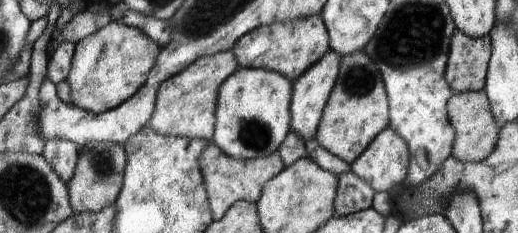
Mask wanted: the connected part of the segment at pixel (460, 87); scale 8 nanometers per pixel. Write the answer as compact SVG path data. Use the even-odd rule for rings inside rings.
M460 30L453 33L445 81L453 93L483 91L491 57L490 35L471 38Z

